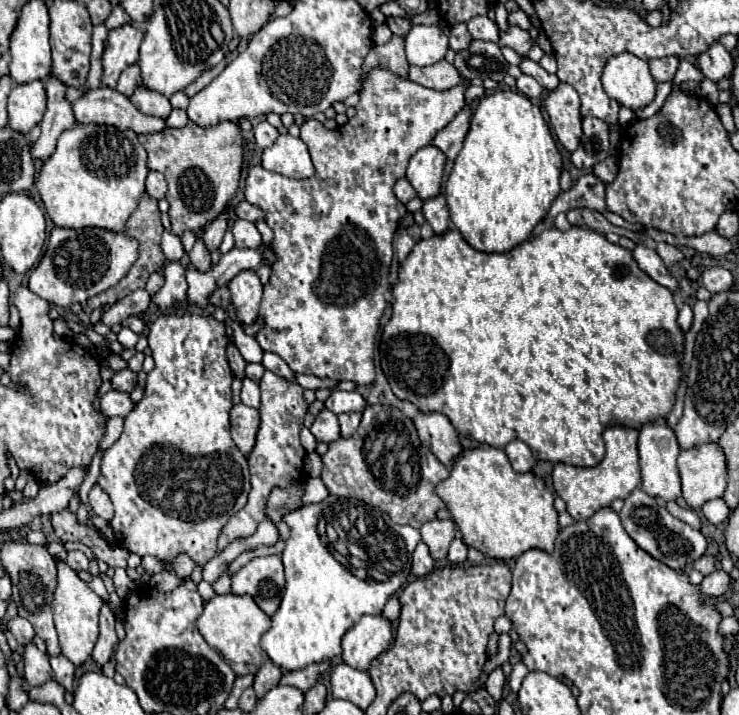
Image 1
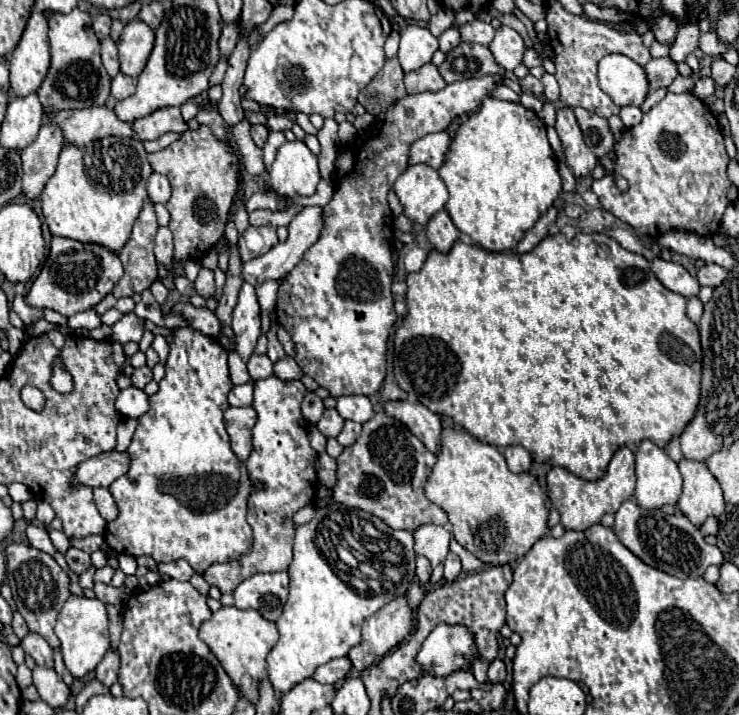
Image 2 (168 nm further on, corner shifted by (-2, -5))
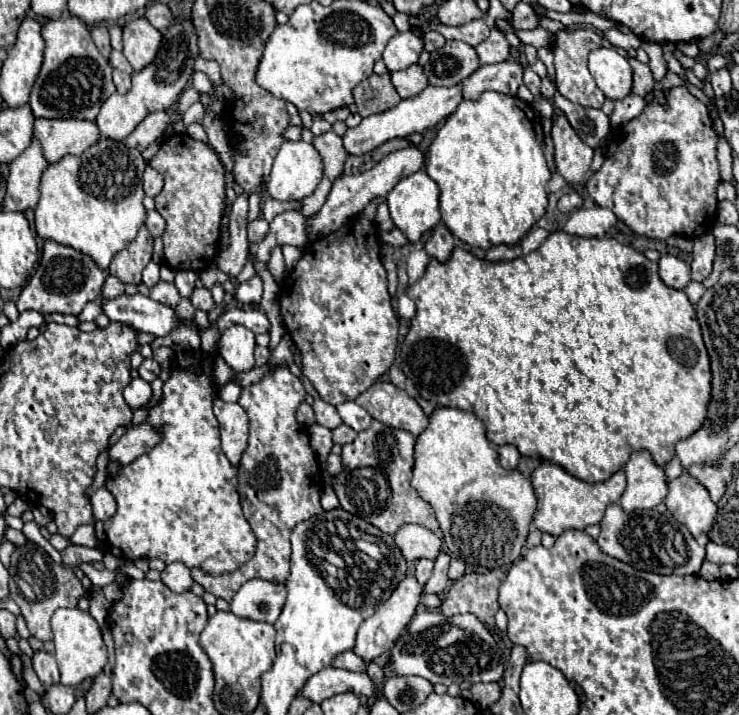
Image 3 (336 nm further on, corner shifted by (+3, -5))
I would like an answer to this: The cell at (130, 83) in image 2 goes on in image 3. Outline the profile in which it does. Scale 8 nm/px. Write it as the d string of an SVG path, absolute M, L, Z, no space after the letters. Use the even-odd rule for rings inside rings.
M115 70L115 72L113 72L113 82L115 82L117 90L123 94L123 92L127 92L127 90L131 88L131 74Z

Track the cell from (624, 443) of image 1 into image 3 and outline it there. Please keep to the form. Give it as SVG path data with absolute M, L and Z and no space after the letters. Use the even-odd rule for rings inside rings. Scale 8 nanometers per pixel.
M541 464L533 472L531 482L533 482L533 488L535 488L535 496L537 496L537 512L533 516L533 524L541 532L549 532L553 536L563 534L569 528L583 530L591 524L599 524L599 520L603 518L605 508L609 504L619 502L621 494L625 492L625 484L627 484L623 470L615 472L605 482L589 484L589 482L583 482L583 480L571 476L561 466L555 466L555 464Z

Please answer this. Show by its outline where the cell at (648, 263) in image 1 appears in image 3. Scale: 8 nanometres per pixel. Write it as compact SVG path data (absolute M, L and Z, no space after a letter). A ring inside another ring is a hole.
M671 254L661 256L659 276L661 276L663 284L667 284L669 288L675 288L675 290L683 290L691 280L689 278L689 266L681 258L671 256Z

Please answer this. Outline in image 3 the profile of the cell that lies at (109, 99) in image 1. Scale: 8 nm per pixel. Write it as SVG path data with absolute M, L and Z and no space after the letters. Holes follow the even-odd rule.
M35 120L35 136L43 144L45 158L53 164L65 154L81 156L91 144L99 142L99 126L91 120Z

